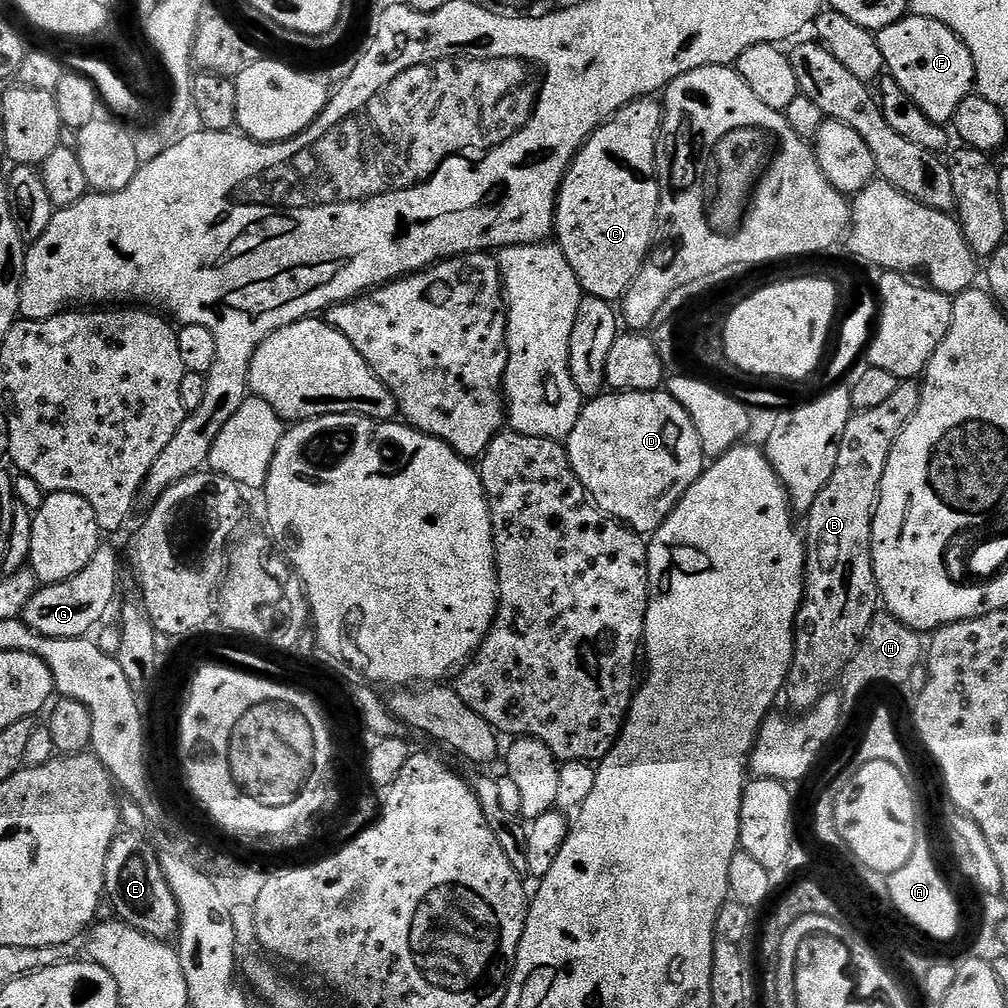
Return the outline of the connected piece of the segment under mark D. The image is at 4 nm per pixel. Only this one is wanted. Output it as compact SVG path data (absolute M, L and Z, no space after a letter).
M668 391L614 392L589 399L566 441L568 460L593 504L637 534L655 534L703 474L706 459L690 414Z

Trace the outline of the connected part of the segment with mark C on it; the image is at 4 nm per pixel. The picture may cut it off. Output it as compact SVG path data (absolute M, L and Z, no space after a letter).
M645 98L630 102L618 110L580 148L556 196L554 240L560 245L570 270L587 295L609 302L623 301L628 287L642 270L658 236L660 181L656 175L656 146L660 138L662 104L659 99Z

